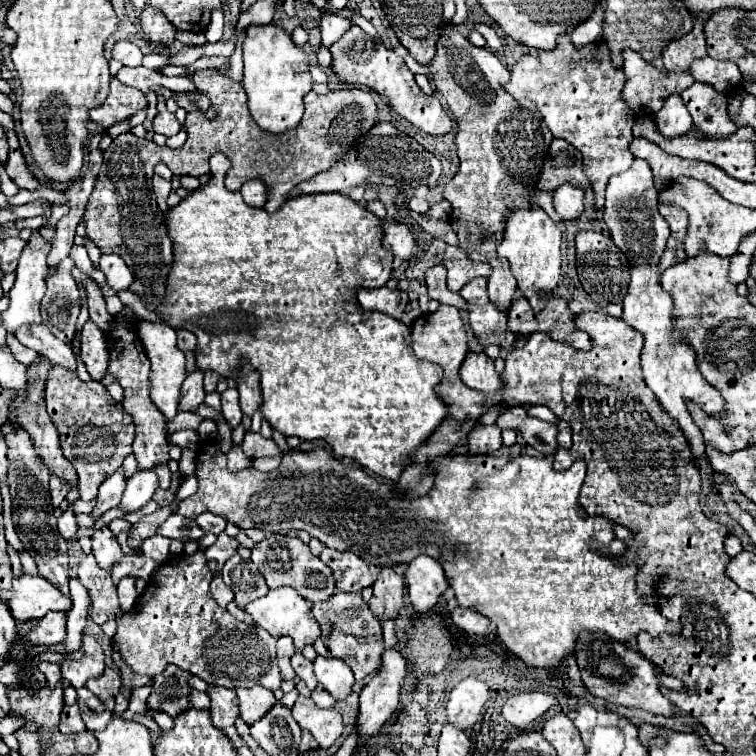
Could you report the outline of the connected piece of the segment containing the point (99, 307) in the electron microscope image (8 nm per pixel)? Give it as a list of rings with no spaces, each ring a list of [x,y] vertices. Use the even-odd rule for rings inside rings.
[[[92,279],[88,281],[88,311],[90,311],[90,321],[94,321],[100,329],[108,329],[108,319],[112,315],[106,311],[106,303],[98,291],[98,285]]]

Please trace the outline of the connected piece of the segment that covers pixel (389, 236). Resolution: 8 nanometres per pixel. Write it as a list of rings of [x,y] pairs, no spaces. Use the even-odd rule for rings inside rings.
[[[396,221],[382,223],[382,229],[384,229],[384,239],[382,239],[384,249],[388,249],[396,259],[408,261],[416,251],[416,241],[410,229]]]

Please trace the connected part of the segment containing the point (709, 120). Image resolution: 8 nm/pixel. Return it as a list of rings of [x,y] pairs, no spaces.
[[[694,83],[678,93],[688,107],[694,125],[706,139],[724,139],[736,133],[736,123],[728,115],[728,97],[716,95],[716,91],[704,83]]]

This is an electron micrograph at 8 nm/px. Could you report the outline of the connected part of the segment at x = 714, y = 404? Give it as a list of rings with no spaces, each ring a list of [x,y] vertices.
[[[634,159],[632,167],[622,175],[610,177],[606,187],[606,203],[604,203],[604,221],[610,229],[610,235],[620,251],[628,257],[632,269],[632,281],[628,293],[622,301],[624,313],[622,319],[632,329],[644,335],[642,349],[642,371],[644,381],[658,397],[664,411],[680,425],[692,455],[696,461],[706,457],[704,439],[692,421],[692,415],[686,407],[686,401],[696,403],[710,417],[722,419],[724,413],[724,397],[710,385],[702,373],[698,371],[696,353],[686,341],[676,341],[674,335],[674,299],[662,291],[660,287],[660,257],[666,249],[666,241],[670,237],[668,221],[658,211],[658,193],[652,185],[652,171],[644,159]]]

